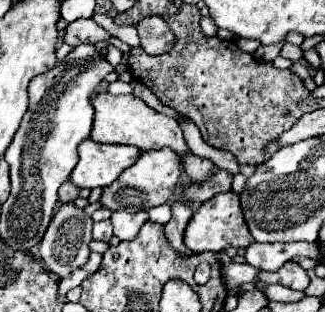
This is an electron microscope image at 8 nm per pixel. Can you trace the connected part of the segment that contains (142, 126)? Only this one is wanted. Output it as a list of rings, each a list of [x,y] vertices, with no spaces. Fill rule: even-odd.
[[[99,93],[93,97],[93,107],[95,107],[95,121],[93,121],[93,131],[91,131],[91,139],[97,143],[121,143],[121,145],[133,145],[139,147],[143,151],[149,149],[163,149],[169,147],[173,149],[179,157],[183,157],[183,167],[185,173],[189,175],[189,179],[193,183],[201,183],[205,179],[209,179],[213,175],[213,161],[197,157],[189,151],[185,139],[183,139],[183,131],[179,127],[179,123],[163,113],[157,113],[155,109],[147,107],[141,99],[133,97],[133,95],[111,95],[111,93]]]

